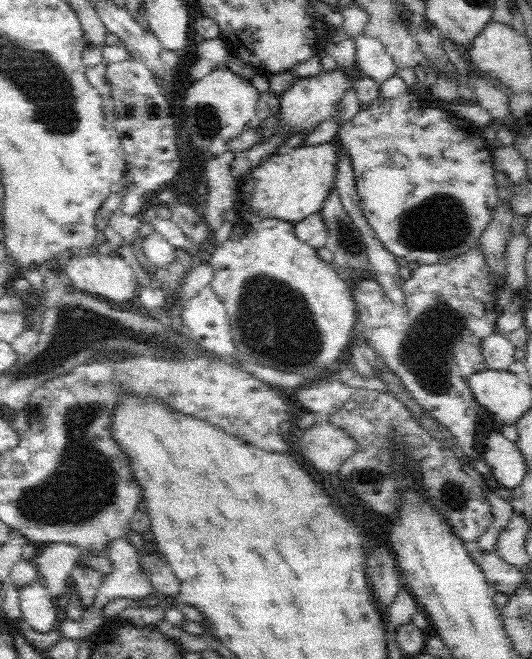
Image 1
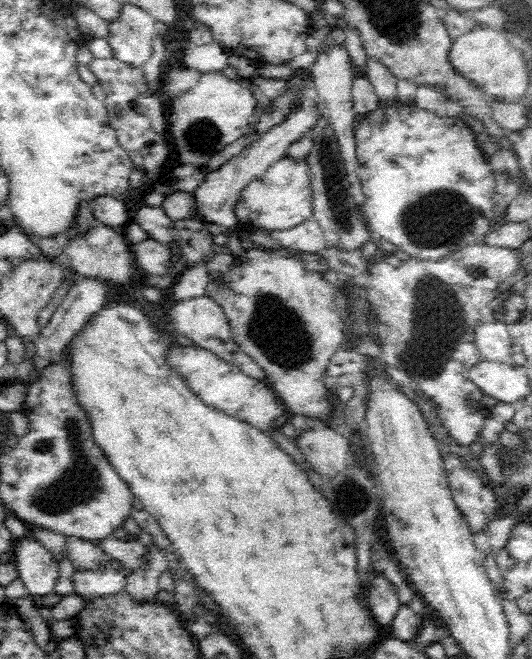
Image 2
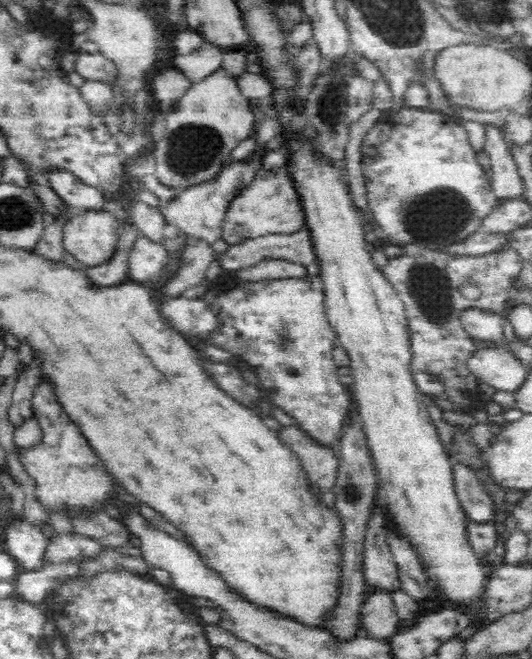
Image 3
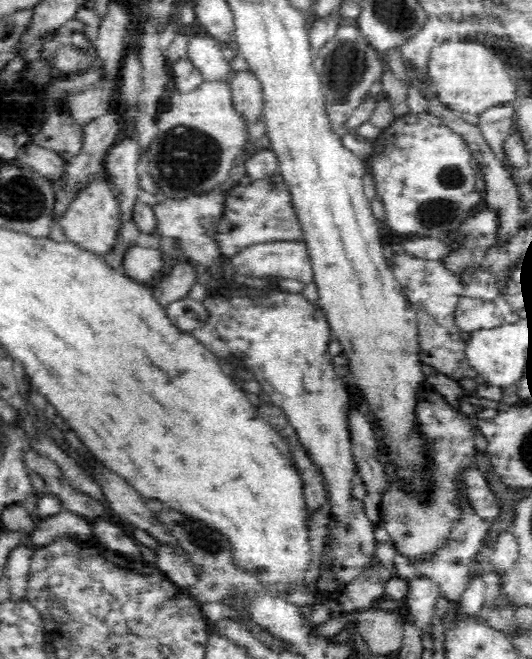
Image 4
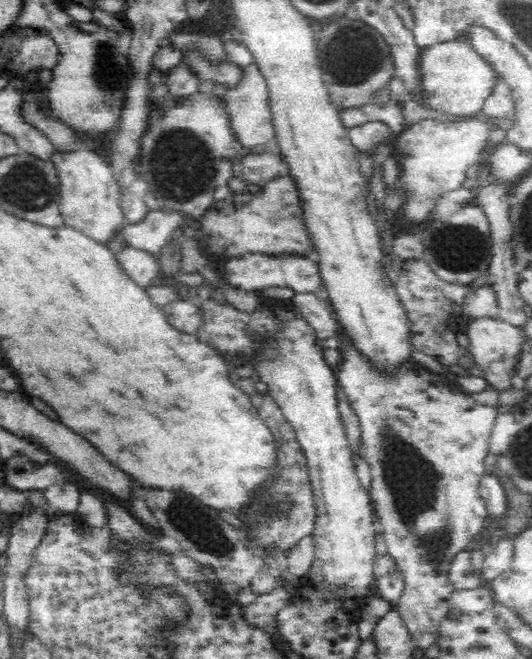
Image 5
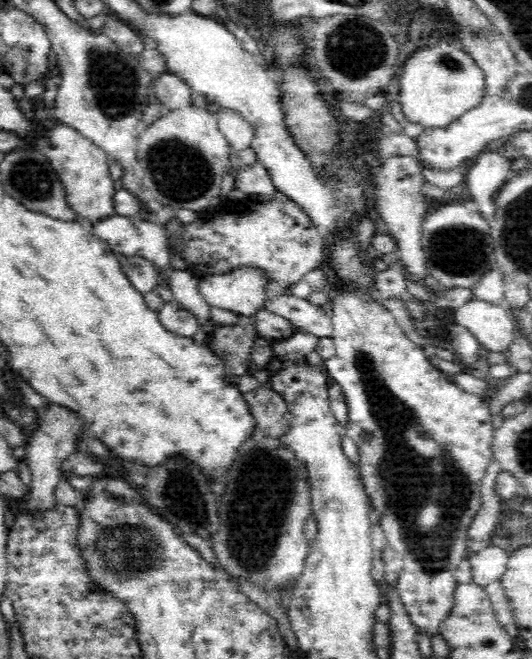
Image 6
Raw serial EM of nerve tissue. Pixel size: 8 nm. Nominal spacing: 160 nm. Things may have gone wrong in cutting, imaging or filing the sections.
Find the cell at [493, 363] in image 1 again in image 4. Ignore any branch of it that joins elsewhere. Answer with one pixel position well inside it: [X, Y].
[471, 315]

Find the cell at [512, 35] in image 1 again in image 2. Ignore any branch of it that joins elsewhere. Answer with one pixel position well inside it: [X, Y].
[483, 55]

